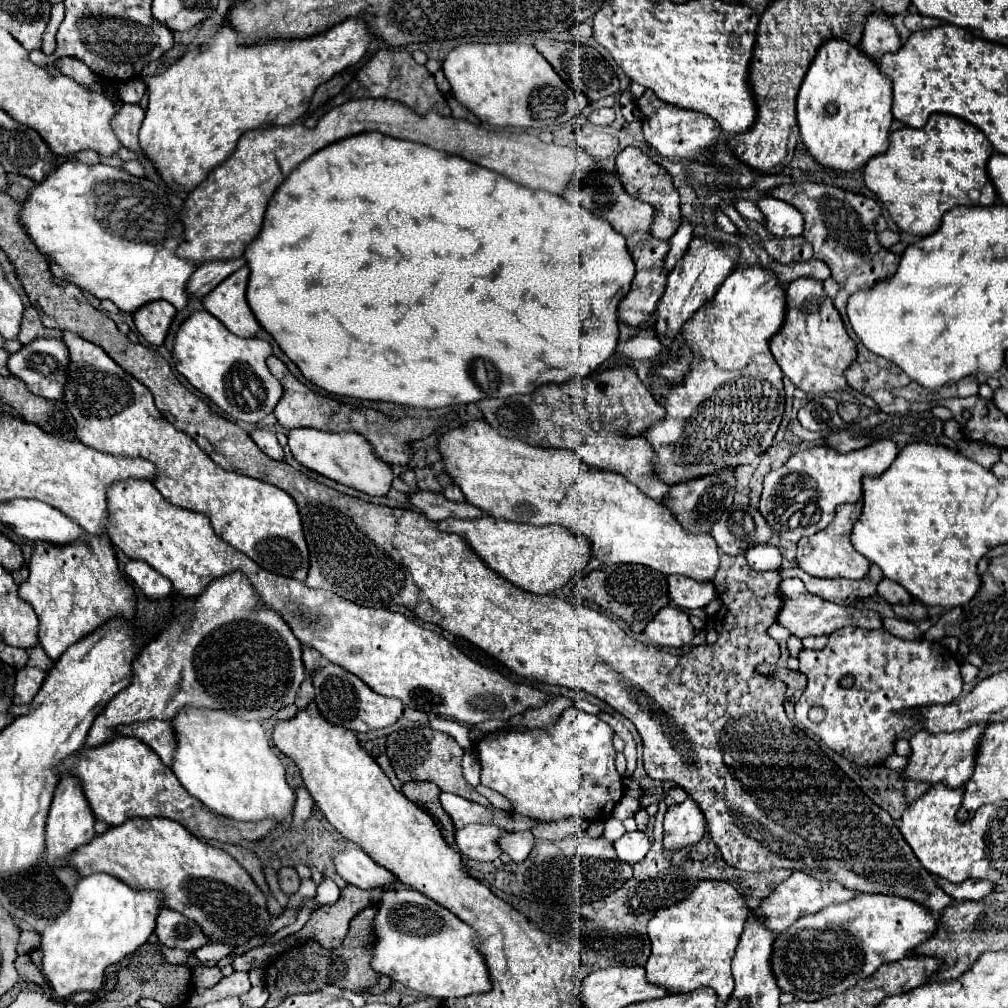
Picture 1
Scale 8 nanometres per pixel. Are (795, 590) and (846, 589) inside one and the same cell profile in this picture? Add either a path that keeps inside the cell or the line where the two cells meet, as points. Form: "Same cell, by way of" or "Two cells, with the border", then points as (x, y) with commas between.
Two cells, with the border (784, 579), (790, 577), (801, 578), (809, 592), (821, 596), (821, 598), (825, 598), (829, 602), (842, 605), (852, 605), (855, 603)

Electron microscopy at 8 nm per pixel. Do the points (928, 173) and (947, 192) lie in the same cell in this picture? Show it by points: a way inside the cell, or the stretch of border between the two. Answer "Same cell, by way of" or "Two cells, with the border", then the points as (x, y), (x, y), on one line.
Same cell, by way of (948, 171)

